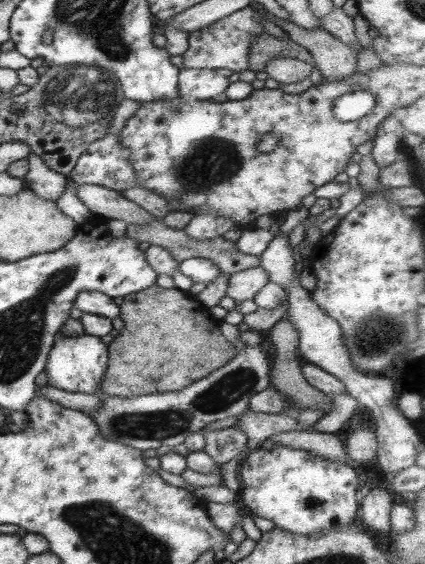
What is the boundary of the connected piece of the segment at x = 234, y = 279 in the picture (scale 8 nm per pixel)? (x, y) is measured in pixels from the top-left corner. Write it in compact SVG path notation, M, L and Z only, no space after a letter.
M259 265L230 274L227 279L228 283L225 295L231 297L234 302L253 300L255 293L265 283L268 283L267 272Z

